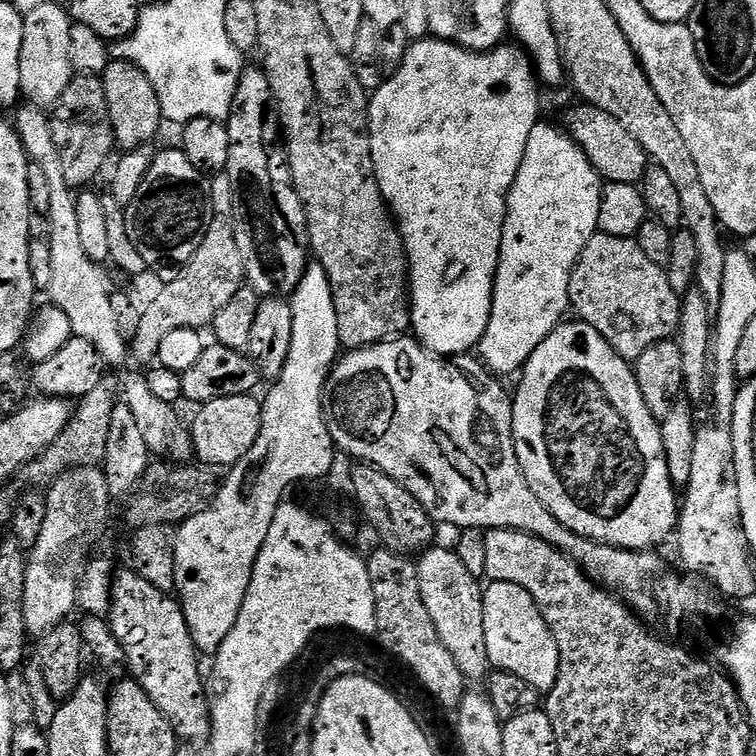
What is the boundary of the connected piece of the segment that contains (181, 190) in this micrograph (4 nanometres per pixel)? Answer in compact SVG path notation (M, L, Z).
M179 147L168 148L165 152L157 151L150 162L150 170L146 170L146 178L142 178L142 186L138 186L138 194L134 194L131 204L124 213L126 218L126 234L130 234L130 242L134 242L134 250L142 254L145 269L157 272L163 278L171 278L184 269L190 258L202 246L202 238L206 238L206 230L212 221L212 186L209 177L198 171L194 162L186 158Z

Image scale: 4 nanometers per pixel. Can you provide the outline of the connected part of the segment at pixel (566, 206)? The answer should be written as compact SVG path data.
M537 122L534 130L530 130L522 166L518 166L514 186L508 192L508 209L502 230L500 265L496 271L490 322L478 345L479 359L493 374L519 373L530 354L534 354L541 342L565 319L564 311L567 313L570 308L570 274L586 242L590 242L600 226L598 210L602 191L601 176L563 127L556 125L555 128L552 124L544 123Z

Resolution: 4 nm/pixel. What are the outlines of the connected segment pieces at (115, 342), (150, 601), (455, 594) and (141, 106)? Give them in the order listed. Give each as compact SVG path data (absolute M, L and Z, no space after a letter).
M17 107L14 127L20 135L22 146L26 150L29 161L42 166L46 174L46 183L50 186L50 206L46 213L52 233L46 236L50 246L50 284L46 289L47 298L58 310L62 310L69 318L73 336L86 338L102 354L105 365L120 364L130 356L129 341L118 330L118 322L114 318L114 309L110 307L112 292L99 272L97 261L91 260L82 247L78 234L78 210L73 189L68 187L66 178L62 178L62 162L58 158L58 146L54 146L54 134L50 134L50 116L43 107Z
M135 570L127 571L115 573L112 581L111 608L106 617L112 633L124 647L127 671L130 673L131 679L140 684L142 690L146 690L150 702L154 702L154 706L158 706L158 710L162 710L166 722L170 722L177 738L181 741L203 742L207 740L208 734L212 730L212 715L208 709L206 680L203 675L200 677L201 657L190 638L190 630L186 626L184 612L171 595L150 586L150 582L146 582L146 578L139 576Z
M440 547L427 549L416 565L422 602L426 602L430 622L434 622L434 630L438 630L442 646L446 646L446 650L454 654L454 662L458 662L458 670L462 670L465 681L480 682L490 671L486 654L484 588L477 576L466 570L466 565L462 563L462 558L458 558L455 550Z
M109 59L102 77L106 90L106 106L110 110L110 126L116 139L116 148L131 150L151 145L152 139L160 132L164 120L158 94L137 64L129 60Z

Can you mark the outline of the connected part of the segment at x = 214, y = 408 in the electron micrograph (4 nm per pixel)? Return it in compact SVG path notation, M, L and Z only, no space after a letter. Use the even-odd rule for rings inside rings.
M255 395L219 396L214 398L214 402L199 405L195 412L192 424L190 420L190 435L192 451L201 465L227 470L246 458L246 454L250 454L250 446L258 442L262 426L262 404Z

